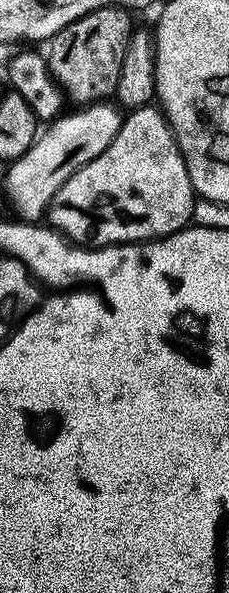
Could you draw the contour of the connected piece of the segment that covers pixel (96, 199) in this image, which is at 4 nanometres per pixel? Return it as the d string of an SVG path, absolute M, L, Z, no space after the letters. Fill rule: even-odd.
M159 108L131 110L125 116L122 131L104 154L82 167L52 201L46 221L55 232L76 247L139 245L172 237L193 224L198 198L190 171L176 142L170 123Z

